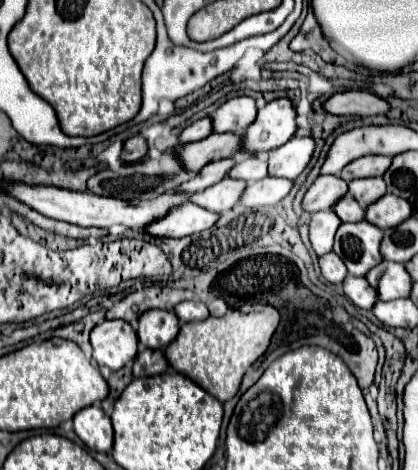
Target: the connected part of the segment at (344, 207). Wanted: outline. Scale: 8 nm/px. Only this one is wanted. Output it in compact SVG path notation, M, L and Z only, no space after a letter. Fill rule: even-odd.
M342 196L334 206L332 212L342 220L342 222L358 222L364 218L364 208L360 208L360 204L350 196Z

